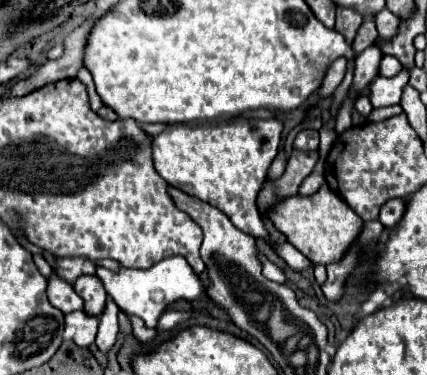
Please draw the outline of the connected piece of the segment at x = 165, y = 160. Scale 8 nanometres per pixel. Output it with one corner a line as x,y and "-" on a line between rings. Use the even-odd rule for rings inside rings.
240,118
232,124
196,128
170,126
164,134
154,138
154,166
170,186
216,206
232,220
232,224
254,238
268,240
268,232
256,208
256,198
266,180
268,168
278,154
280,132
282,124
276,118

